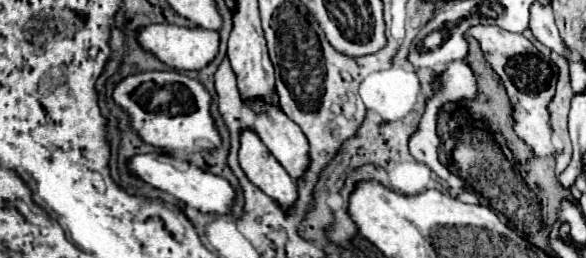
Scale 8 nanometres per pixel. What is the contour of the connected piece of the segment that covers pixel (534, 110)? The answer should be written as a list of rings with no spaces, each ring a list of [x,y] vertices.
[[[484,25],[472,27],[470,35],[480,41],[488,63],[500,75],[500,79],[510,95],[510,101],[516,111],[514,129],[516,129],[518,137],[522,137],[530,145],[534,155],[556,157],[560,151],[552,145],[552,125],[550,125],[550,111],[548,111],[548,105],[550,105],[550,101],[554,97],[554,89],[556,89],[556,67],[546,59],[542,59],[542,67],[540,67],[538,49],[524,35],[510,33],[500,27],[484,27]]]

